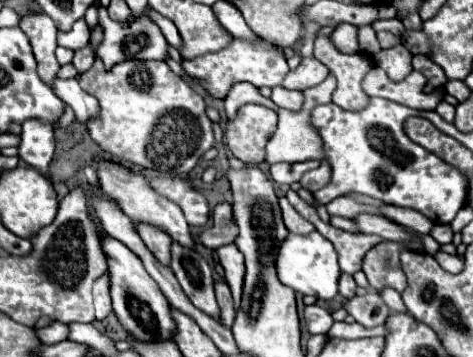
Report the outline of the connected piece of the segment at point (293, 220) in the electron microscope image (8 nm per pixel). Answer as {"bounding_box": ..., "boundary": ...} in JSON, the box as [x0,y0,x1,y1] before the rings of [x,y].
{"bounding_box":[279,197,315,235],"boundary":[[[287,197],[279,199],[279,205],[283,209],[283,221],[287,225],[287,229],[291,233],[299,233],[299,235],[309,235],[311,231],[315,231],[315,225],[311,225],[307,219],[303,219],[287,201]]]}

